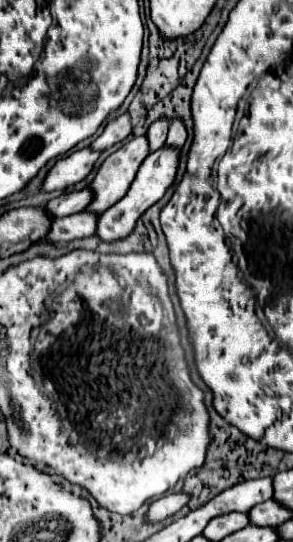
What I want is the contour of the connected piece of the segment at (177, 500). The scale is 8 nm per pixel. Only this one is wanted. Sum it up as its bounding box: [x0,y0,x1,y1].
[148,491,190,521]

